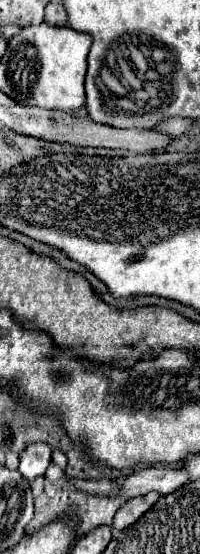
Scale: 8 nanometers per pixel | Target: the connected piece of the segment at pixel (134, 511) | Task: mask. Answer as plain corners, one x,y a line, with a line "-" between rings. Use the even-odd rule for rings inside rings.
146,493
146,495
142,495
142,497
136,497
136,499
130,499
130,501
126,501
120,509
118,509
118,513
116,513
116,517
114,517
114,523
112,523
112,529
114,531
122,531
122,529
126,529
128,525
132,525
132,521
136,521
142,513
146,513
156,501
158,501
158,493

